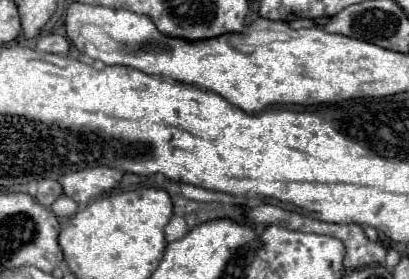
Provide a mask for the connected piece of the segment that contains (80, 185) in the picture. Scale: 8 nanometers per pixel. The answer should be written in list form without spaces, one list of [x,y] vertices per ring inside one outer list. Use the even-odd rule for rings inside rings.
[[[107,166],[85,168],[79,172],[65,174],[59,182],[63,186],[65,196],[77,200],[79,204],[87,204],[91,198],[111,190],[121,180],[121,172],[111,170]]]

